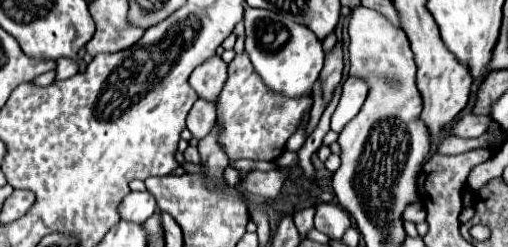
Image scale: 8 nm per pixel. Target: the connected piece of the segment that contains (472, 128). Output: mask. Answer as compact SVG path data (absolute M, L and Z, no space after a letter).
M464 115L464 117L454 121L454 127L448 133L456 135L456 137L462 137L462 139L474 139L474 137L484 135L488 125L490 125L490 117Z

